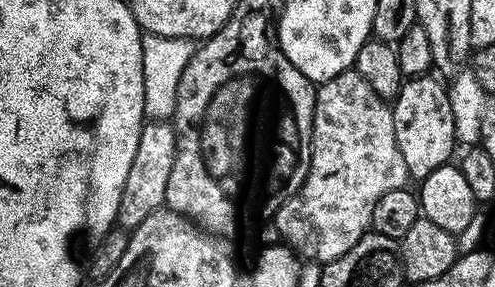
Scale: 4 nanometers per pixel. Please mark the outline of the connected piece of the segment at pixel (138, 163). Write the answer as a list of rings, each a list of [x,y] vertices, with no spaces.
[[[167,122],[144,123],[137,154],[133,154],[133,166],[129,166],[129,175],[125,178],[125,190],[121,190],[121,202],[115,215],[118,227],[134,230],[141,226],[141,222],[145,222],[145,218],[149,218],[149,214],[166,205],[169,174],[173,171],[174,157],[174,127]]]

